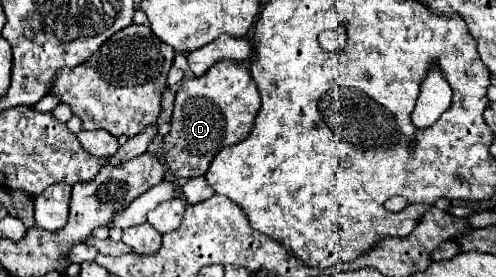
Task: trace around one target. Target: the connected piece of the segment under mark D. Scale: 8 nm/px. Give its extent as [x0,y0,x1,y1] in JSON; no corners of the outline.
[162,59,260,179]

